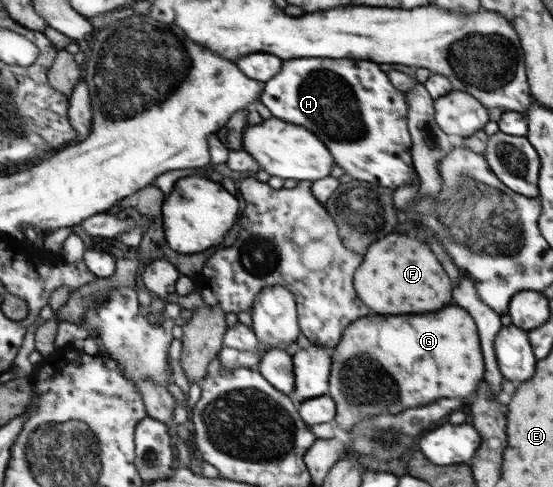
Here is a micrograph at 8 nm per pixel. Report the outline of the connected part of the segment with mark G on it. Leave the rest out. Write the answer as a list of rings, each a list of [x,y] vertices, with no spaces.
[[[447,306],[439,314],[359,318],[334,347],[328,394],[337,403],[333,424],[340,433],[351,431],[361,414],[397,414],[437,398],[465,398],[485,376],[475,322],[459,306]]]

